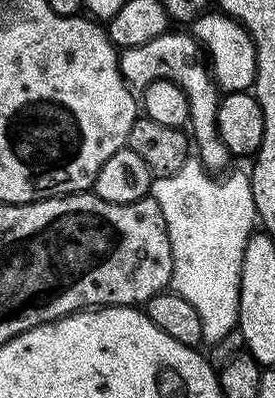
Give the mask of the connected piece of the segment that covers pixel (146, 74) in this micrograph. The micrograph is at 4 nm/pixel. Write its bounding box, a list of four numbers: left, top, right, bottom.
[118,31,232,170]

